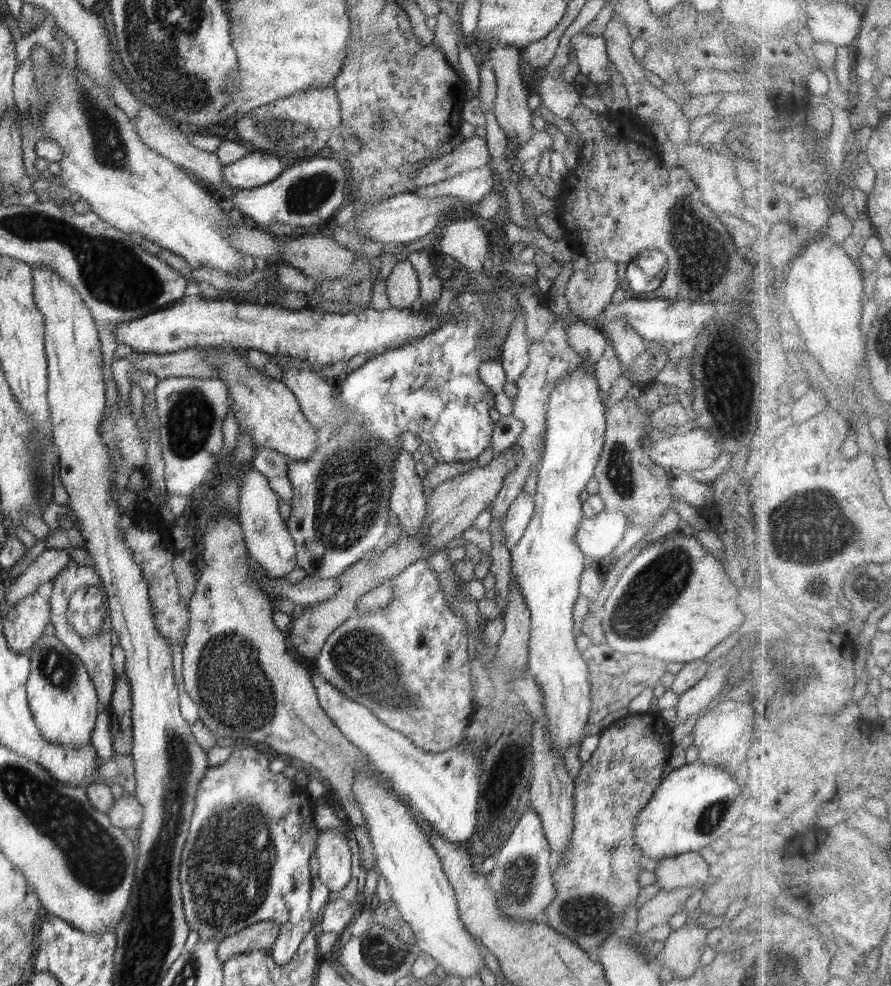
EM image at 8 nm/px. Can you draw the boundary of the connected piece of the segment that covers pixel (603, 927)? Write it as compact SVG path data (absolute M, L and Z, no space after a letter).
M656 710L618 715L598 734L599 745L593 755L581 763L578 778L574 780L574 830L562 858L554 859L553 883L557 891L554 900L545 908L545 916L552 929L570 938L586 952L596 950L610 936L620 933L624 911L636 903L640 894L641 886L637 880L638 872L644 870L644 861L633 845L632 833L640 811L663 780L662 772L669 764L673 746L671 731Z

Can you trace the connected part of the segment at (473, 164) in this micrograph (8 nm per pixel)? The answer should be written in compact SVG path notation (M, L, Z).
M474 135L464 139L450 153L444 153L428 163L420 174L413 178L413 184L418 187L436 184L465 170L476 170L489 164L491 164L491 154L486 146L485 137Z

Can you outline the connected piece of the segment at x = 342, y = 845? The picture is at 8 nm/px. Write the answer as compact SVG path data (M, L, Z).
M320 830L314 842L314 856L320 865L319 879L335 896L350 882L352 852L344 832Z

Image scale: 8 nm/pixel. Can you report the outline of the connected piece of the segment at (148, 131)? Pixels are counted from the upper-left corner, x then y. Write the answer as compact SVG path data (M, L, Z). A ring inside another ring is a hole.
M146 100L134 123L135 131L148 148L151 148L154 152L160 154L160 156L167 158L176 166L182 166L182 168L188 172L192 172L192 174L195 174L201 179L203 178L214 185L222 184L223 186L227 186L223 182L224 166L221 160L218 160L216 153L206 152L205 150L196 148L189 142L189 138L184 133L181 133L163 113L157 111L156 108L152 108Z

